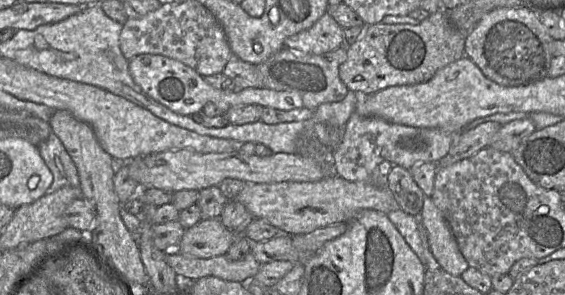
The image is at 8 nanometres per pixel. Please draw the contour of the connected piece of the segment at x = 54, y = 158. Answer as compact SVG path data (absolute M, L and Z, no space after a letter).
M51 133L37 148L53 175L53 182L48 192L54 192L64 186L80 187L78 170L62 142L54 133Z

